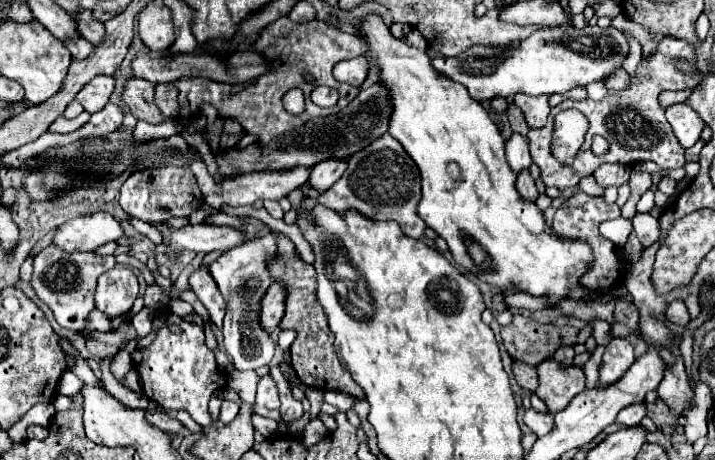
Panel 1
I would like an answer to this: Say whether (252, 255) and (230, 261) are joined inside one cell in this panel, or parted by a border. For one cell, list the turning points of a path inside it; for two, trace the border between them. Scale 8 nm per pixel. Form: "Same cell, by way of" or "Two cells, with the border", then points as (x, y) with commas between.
Same cell, by way of (241, 256)

